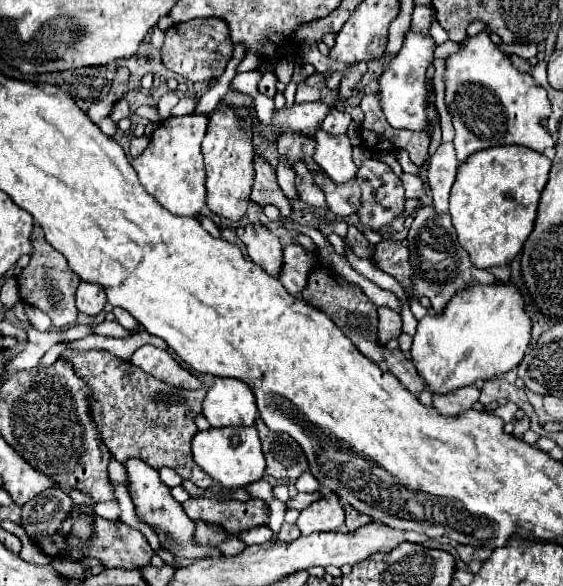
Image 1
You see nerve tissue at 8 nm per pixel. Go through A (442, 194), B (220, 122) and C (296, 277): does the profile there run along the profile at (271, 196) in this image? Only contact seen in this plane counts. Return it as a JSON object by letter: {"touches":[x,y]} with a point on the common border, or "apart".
{"A":"apart","B":{"touches":[253,178]},"C":"apart"}

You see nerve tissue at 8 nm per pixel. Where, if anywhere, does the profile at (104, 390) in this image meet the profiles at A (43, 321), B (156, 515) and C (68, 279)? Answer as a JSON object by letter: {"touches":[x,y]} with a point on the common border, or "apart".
{"A":"apart","B":{"touches":[142,460]},"C":"apart"}

